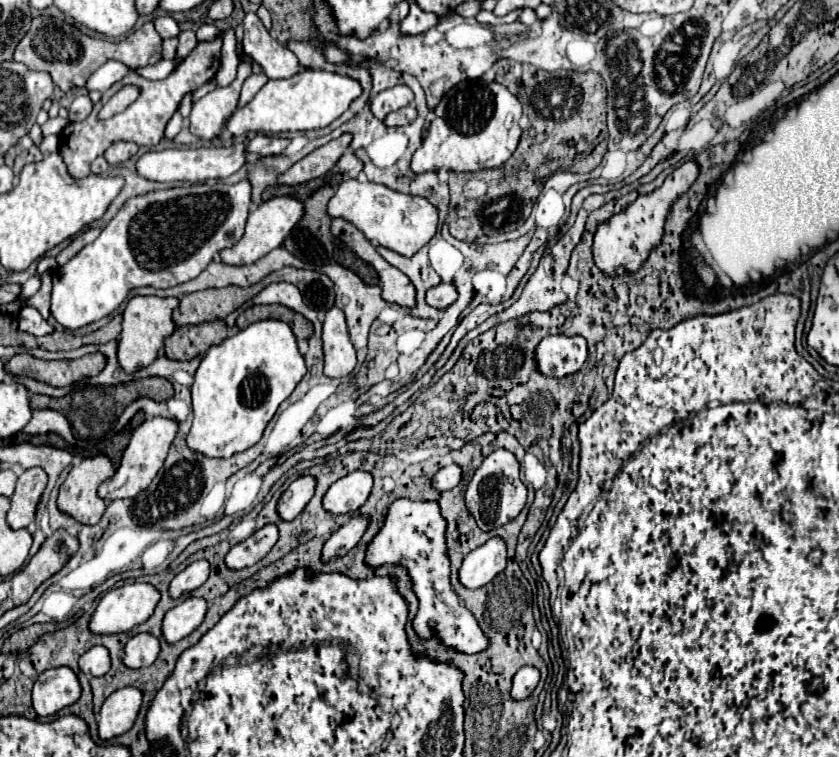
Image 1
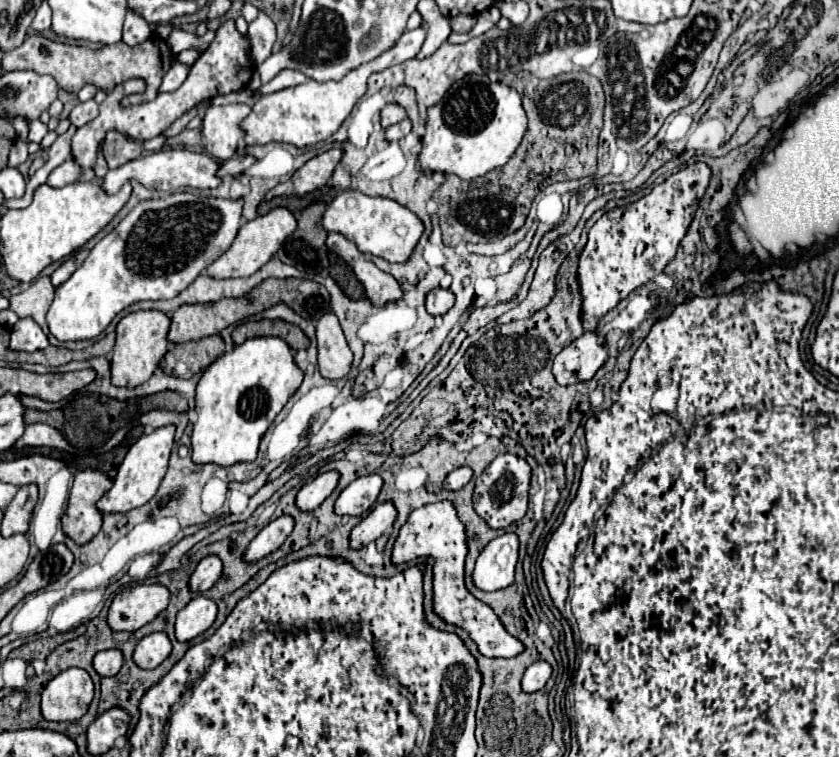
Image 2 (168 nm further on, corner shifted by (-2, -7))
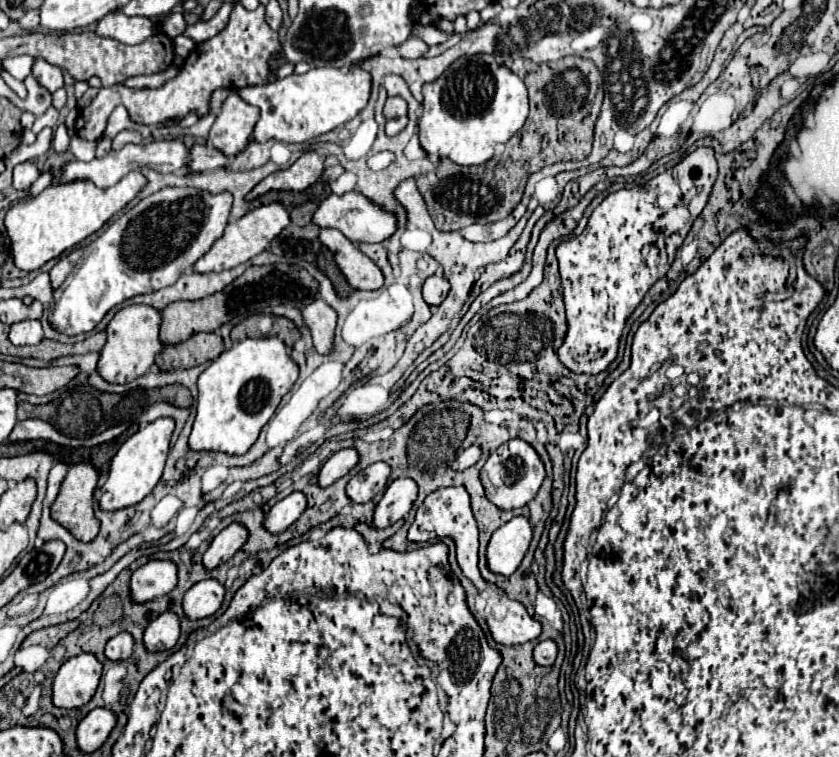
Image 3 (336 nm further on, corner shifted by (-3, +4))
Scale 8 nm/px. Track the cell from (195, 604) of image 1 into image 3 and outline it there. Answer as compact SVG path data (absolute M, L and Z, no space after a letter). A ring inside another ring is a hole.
M205 579L195 583L183 597L183 611L191 621L213 615L223 603L225 589L215 579Z

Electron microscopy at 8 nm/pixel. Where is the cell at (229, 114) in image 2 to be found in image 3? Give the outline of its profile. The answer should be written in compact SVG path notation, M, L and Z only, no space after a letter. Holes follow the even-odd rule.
M231 89L229 97L227 97L227 99L223 101L223 105L221 105L221 113L217 115L217 119L215 119L215 123L213 123L211 131L209 131L209 143L211 143L213 147L217 147L219 151L223 151L227 157L235 157L241 149L247 147L249 137L251 137L253 127L255 127L257 121L259 121L259 109L247 105L247 103L239 97L239 93L237 93L235 89Z

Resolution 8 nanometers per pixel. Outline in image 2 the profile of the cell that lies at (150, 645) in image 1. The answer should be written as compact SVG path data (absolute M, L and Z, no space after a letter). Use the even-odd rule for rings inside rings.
M154 632L144 636L134 650L134 662L138 668L152 670L162 664L172 652L172 642L164 632Z

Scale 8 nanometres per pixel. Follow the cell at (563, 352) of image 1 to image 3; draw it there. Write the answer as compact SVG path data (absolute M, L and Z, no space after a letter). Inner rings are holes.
M701 147L689 153L673 169L667 169L645 185L639 185L629 191L621 189L605 197L603 203L591 213L585 231L577 239L569 239L557 247L559 273L563 281L563 297L569 323L567 337L559 347L559 361L569 371L597 375L605 371L607 365L617 357L619 337L627 317L643 301L643 295L649 291L649 287L669 271L675 257L675 249L683 243L695 217L703 211L715 177L717 161L713 149Z

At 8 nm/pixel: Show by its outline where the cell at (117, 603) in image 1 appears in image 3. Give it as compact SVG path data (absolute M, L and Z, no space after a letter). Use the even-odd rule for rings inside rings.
M149 561L131 575L129 595L133 603L145 603L171 593L177 585L177 567L171 561Z

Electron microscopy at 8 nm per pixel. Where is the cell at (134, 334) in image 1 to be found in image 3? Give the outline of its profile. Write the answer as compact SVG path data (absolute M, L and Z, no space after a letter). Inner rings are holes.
M129 305L117 311L105 329L107 343L99 357L97 365L99 375L109 383L127 383L147 373L149 367L155 363L155 355L161 353L165 347L159 339L159 323L161 323L161 313L155 307Z

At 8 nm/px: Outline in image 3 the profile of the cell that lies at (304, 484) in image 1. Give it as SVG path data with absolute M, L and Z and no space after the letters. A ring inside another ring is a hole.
M355 449L337 451L335 455L331 455L323 463L323 467L321 467L319 475L317 475L317 485L319 487L329 487L331 483L335 483L343 475L347 475L357 465L357 461L359 461L359 455L357 455Z

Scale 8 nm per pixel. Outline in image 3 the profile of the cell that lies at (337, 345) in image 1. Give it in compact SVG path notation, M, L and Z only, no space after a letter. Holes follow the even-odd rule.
M321 297L303 309L303 321L313 333L313 345L321 355L335 351L335 309L329 307Z

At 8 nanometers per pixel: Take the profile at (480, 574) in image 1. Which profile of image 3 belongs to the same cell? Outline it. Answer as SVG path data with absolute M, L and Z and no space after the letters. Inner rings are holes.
M513 517L501 525L487 545L487 567L489 571L509 577L517 571L521 559L525 557L531 543L531 523L527 517Z

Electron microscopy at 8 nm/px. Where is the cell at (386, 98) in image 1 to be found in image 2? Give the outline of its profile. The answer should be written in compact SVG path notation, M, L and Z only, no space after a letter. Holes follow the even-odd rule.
M386 104L382 108L382 126L384 128L388 128L392 124L398 124L404 118L406 118L406 110L402 106L398 106L398 104Z

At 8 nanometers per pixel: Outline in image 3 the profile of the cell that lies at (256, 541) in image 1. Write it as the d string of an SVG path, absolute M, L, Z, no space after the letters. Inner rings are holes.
M295 491L291 495L287 495L285 499L281 499L279 503L275 503L269 509L269 513L263 521L263 529L273 535L283 533L287 527L291 527L301 517L305 507L307 507L307 501L305 501L303 493Z

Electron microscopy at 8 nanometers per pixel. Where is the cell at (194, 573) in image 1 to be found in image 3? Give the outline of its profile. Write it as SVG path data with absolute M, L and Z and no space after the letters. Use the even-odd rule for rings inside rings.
M231 523L227 529L223 529L219 535L213 537L209 549L203 555L203 567L211 571L221 563L229 561L241 549L245 539L247 539L247 529L243 525Z

